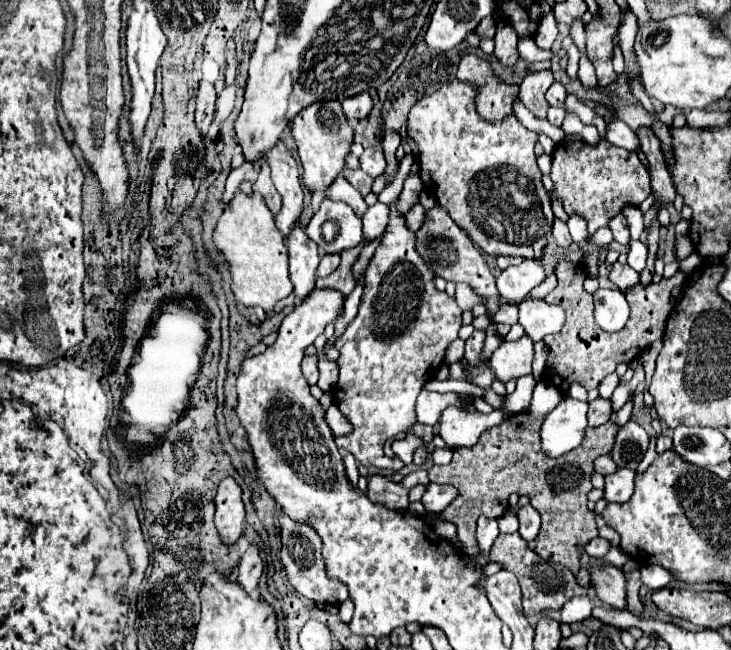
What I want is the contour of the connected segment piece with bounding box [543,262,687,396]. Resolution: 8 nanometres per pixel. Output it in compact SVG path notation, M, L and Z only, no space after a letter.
M561 262L555 270L555 276L559 278L557 290L549 292L545 296L545 302L549 304L557 304L565 310L567 320L561 332L551 334L545 340L547 350L549 350L549 358L547 358L547 372L549 372L549 380L553 382L553 386L567 396L569 394L569 386L573 382L585 386L587 390L597 388L599 382L615 372L615 366L621 362L629 362L631 354L633 360L641 356L641 352L653 344L655 340L659 340L663 336L665 330L665 322L667 316L671 312L671 290L677 286L683 286L687 274L677 272L671 278L663 278L659 284L649 284L643 286L641 282L637 286L633 286L631 290L627 290L627 302L631 306L631 318L625 324L623 330L619 332L605 332L601 330L594 320L594 303L593 296L585 292L583 288L583 280L585 280L585 268L583 264L575 264L575 262Z

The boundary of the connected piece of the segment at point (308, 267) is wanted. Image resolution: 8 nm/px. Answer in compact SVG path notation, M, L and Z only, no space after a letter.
M295 222L295 230L287 236L289 248L289 278L295 286L293 294L303 300L315 288L315 270L319 264L319 246L307 238L301 224Z

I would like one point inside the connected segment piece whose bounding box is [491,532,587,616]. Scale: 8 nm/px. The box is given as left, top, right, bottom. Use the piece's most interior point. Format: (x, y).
(545, 586)

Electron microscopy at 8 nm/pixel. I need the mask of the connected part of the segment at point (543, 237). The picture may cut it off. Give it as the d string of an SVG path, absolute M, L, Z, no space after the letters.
M453 80L431 96L421 98L409 112L407 136L419 146L419 176L425 190L437 198L451 220L463 228L477 248L489 256L521 256L539 260L551 236L553 210L547 190L541 184L541 170L533 146L537 134L527 130L515 116L503 120L485 120L477 112L477 86Z

